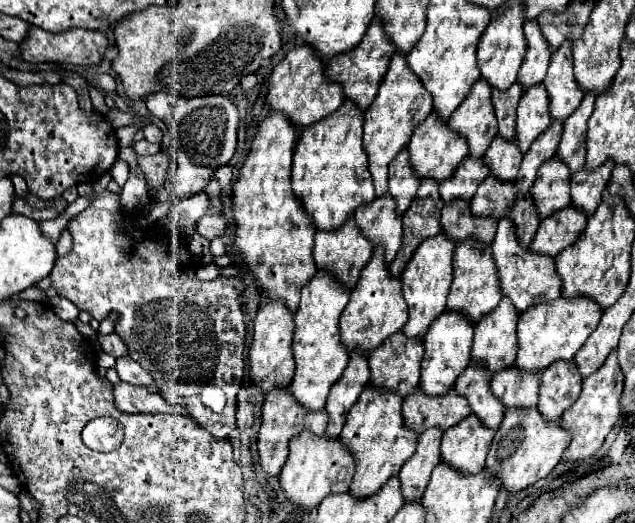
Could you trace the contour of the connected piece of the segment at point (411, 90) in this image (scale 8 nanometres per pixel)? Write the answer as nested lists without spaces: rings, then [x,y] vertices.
[[[394,53],[390,67],[380,83],[378,95],[372,103],[372,107],[364,113],[364,151],[368,155],[368,169],[372,175],[372,183],[376,189],[376,195],[382,197],[388,193],[388,163],[410,143],[410,137],[414,129],[430,115],[432,111],[430,95],[420,87],[420,79],[408,71],[406,57],[400,59],[400,55]]]

